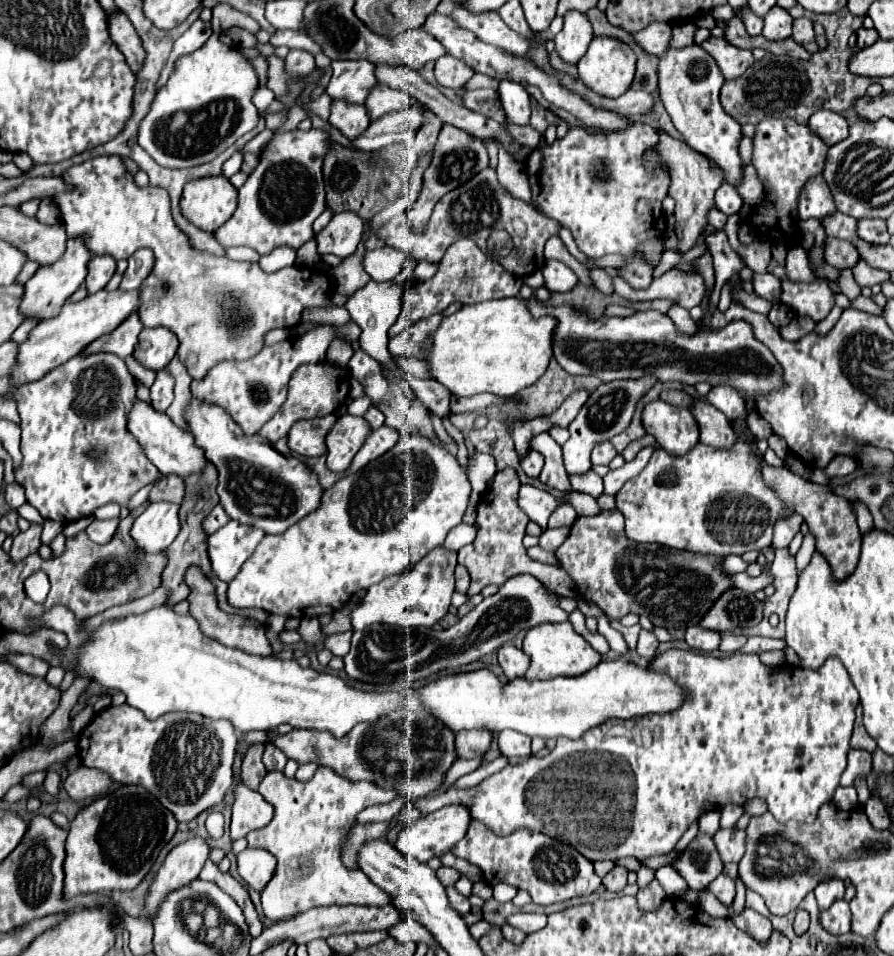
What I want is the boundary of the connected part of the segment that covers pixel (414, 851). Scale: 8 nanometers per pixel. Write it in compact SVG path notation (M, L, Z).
M450 805L450 807L446 807L446 809L434 811L432 815L426 815L426 817L422 817L422 819L418 819L418 821L412 823L410 827L406 825L406 827L398 833L398 837L396 837L396 841L394 841L394 847L396 847L404 857L412 855L412 857L418 859L420 863L426 863L426 861L430 861L432 857L444 855L454 843L458 843L458 841L466 835L466 829L468 829L470 821L472 821L472 819L470 819L468 809L462 809L460 805Z

